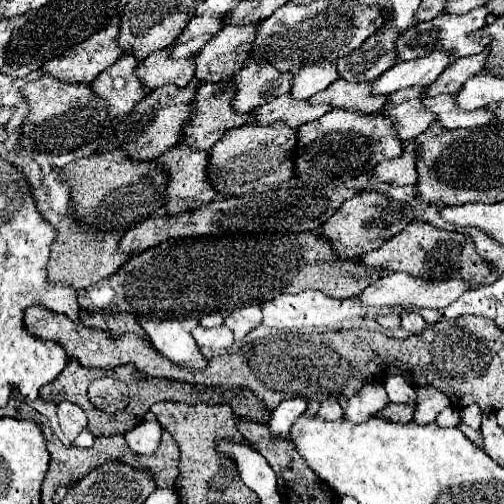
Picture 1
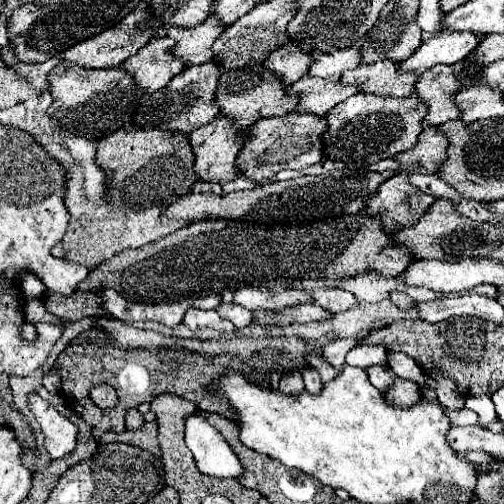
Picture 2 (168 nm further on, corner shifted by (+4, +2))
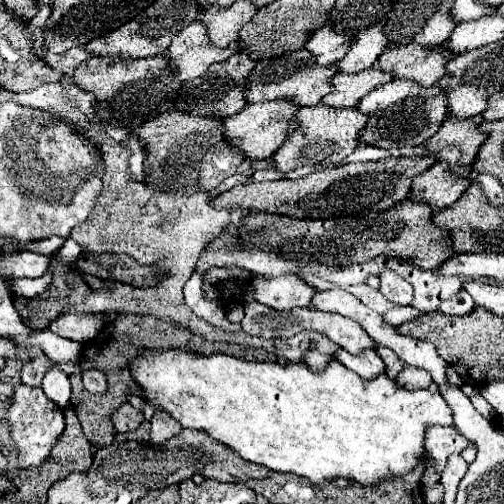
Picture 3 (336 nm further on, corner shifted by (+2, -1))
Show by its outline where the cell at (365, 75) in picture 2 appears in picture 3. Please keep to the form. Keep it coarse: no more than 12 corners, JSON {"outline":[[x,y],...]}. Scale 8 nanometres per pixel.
{"outline":[[390,46],[374,64],[434,86],[454,54],[442,46]]}

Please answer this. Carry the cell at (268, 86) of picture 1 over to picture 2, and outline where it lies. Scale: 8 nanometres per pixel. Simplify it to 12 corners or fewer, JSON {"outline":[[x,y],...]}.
{"outline":[[300,47],[272,51],[264,67],[284,85],[308,71],[314,57]]}

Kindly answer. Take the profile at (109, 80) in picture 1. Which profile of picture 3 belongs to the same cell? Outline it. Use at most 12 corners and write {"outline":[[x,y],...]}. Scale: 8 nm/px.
{"outline":[[202,22],[186,26],[170,44],[174,76],[202,76],[210,64],[238,52],[218,48]]}

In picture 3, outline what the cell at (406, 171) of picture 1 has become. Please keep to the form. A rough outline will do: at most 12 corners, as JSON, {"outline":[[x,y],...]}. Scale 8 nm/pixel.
{"outline":[[450,116],[426,142],[430,154],[456,146],[472,164],[486,140],[474,118]]}

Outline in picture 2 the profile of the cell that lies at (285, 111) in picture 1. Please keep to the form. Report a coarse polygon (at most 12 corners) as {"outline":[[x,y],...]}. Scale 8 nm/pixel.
{"outline":[[304,75],[286,93],[298,93],[296,111],[326,115],[358,93],[320,77]]}

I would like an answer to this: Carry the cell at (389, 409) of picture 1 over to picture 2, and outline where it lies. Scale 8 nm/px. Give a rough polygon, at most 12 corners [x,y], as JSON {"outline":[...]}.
{"outline":[[396,379],[384,397],[394,407],[420,401],[418,383]]}

